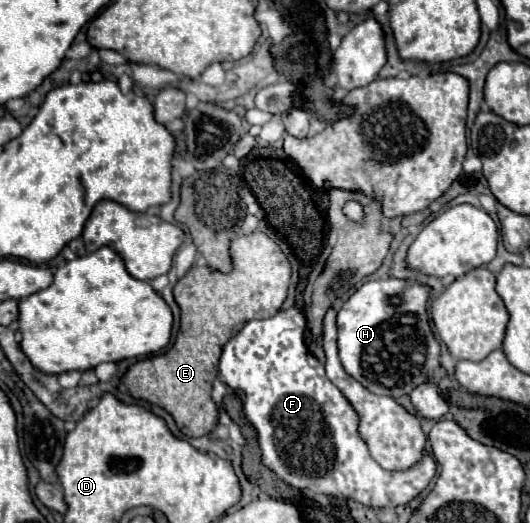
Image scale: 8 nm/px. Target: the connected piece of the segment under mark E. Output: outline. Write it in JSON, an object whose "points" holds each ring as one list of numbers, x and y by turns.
{"points":[[253,232,249,236,237,236,231,240,229,250,231,250,231,262,233,262,233,270,229,274,217,274,207,266,203,268,193,266,175,284,173,296,181,308,181,328,173,346,165,354,157,354,153,358,131,364,127,372,121,376,121,384,127,386,129,394,135,400,141,398,149,404,157,404,163,410,167,410,175,418,177,428,185,434,185,438,205,436,217,426,217,406,211,400,211,384,217,378,217,362,225,342,229,342,229,338,235,336,245,322,253,318,263,320,277,314,287,296,287,286,291,278,289,262,285,262,285,254,277,250,277,244,267,234]]}

